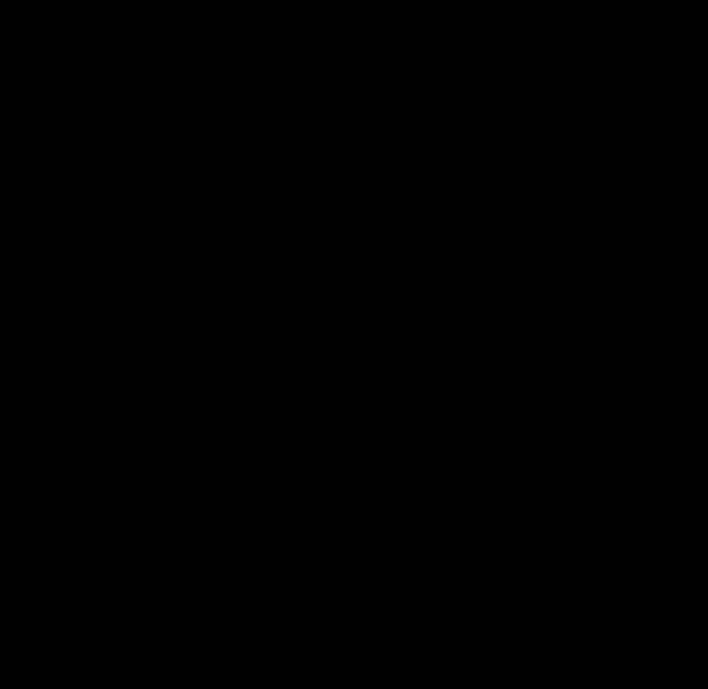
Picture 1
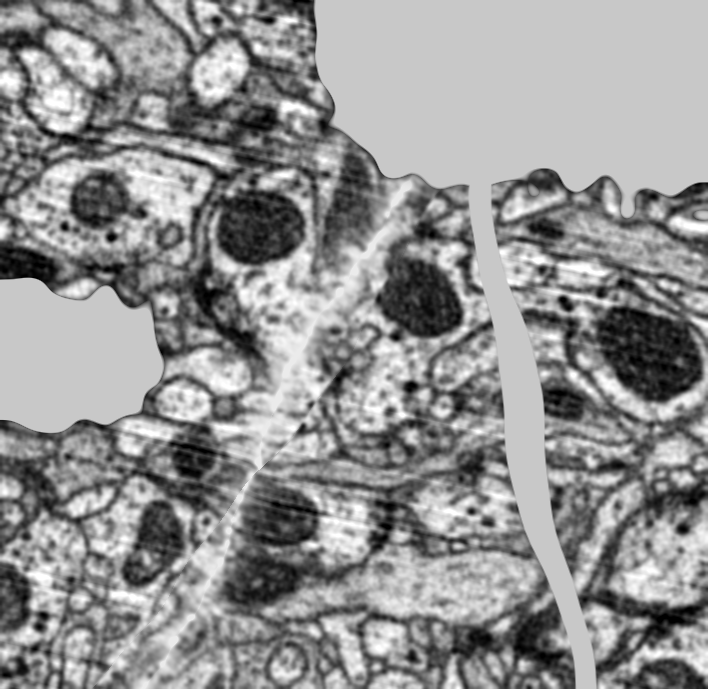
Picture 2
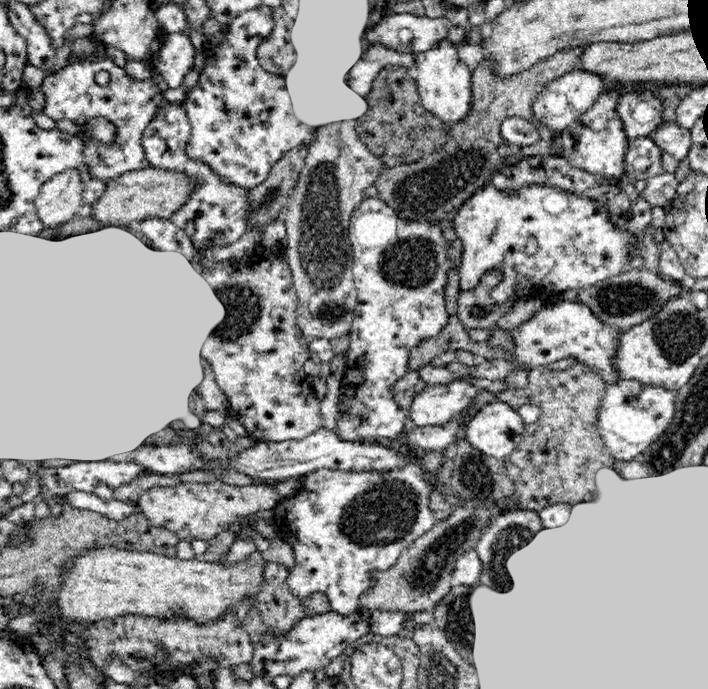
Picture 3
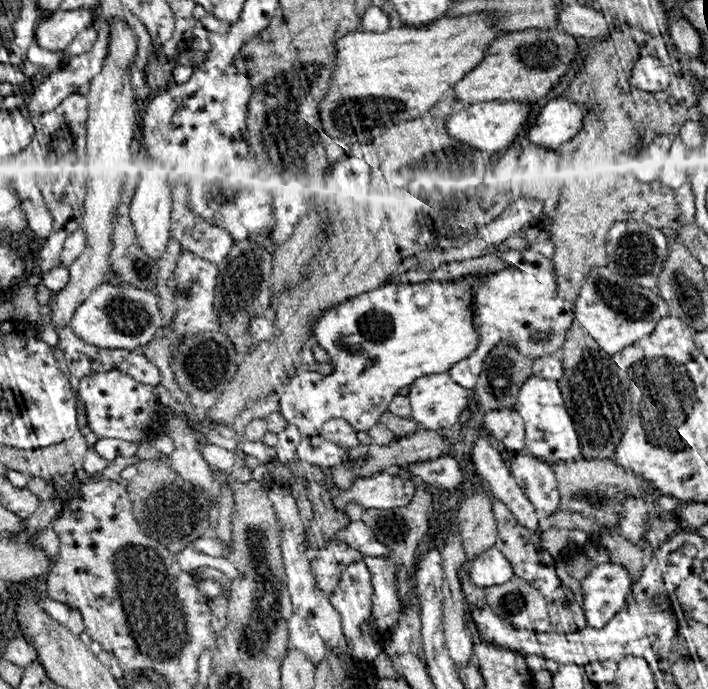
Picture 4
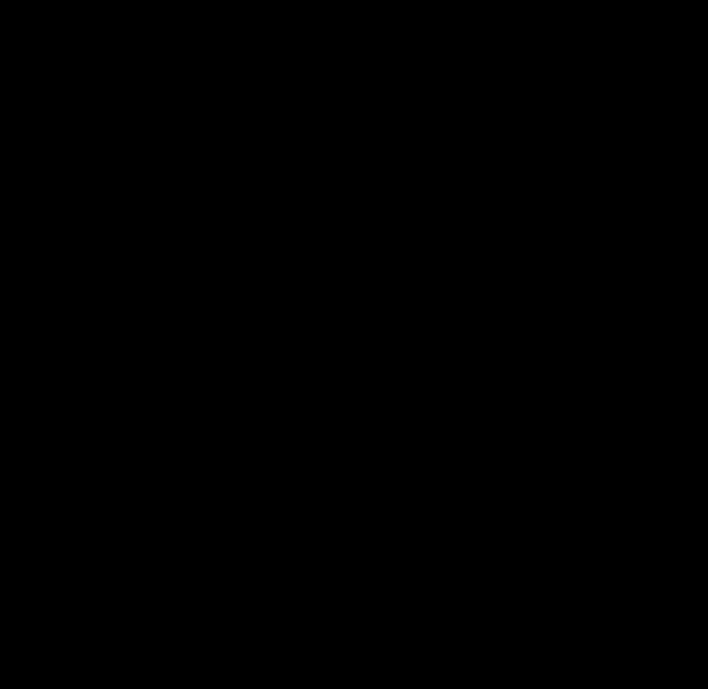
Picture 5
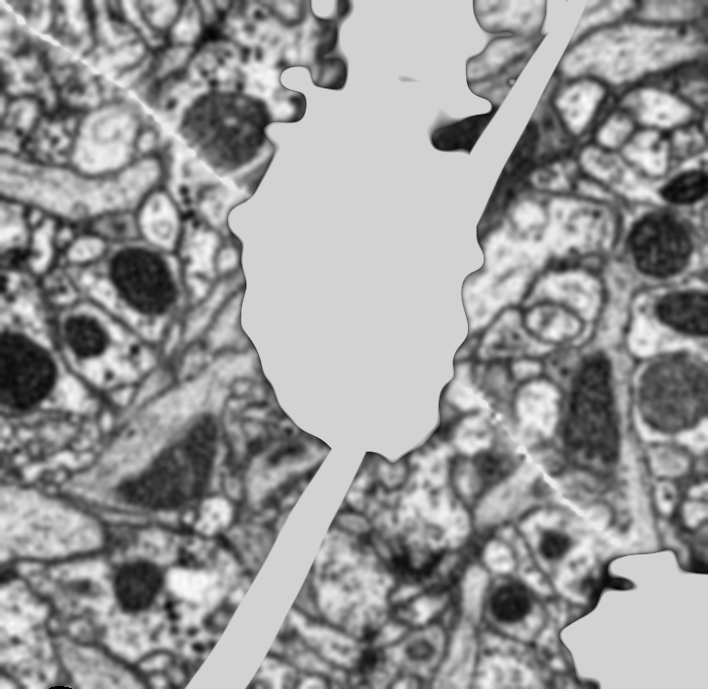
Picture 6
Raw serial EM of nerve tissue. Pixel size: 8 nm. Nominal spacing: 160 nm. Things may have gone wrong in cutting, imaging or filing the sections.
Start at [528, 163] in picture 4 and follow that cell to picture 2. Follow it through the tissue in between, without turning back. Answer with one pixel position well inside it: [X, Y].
[6, 76]

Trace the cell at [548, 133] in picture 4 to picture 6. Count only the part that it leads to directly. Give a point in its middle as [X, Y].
[649, 107]

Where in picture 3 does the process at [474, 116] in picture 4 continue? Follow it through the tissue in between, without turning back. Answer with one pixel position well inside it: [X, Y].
[563, 102]

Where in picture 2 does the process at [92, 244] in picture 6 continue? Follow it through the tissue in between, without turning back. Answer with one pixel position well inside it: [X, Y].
[589, 273]

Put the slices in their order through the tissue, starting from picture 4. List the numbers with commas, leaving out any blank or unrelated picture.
4, 6, 3, 2

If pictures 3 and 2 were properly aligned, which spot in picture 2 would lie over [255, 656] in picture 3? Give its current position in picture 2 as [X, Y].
[412, 648]

